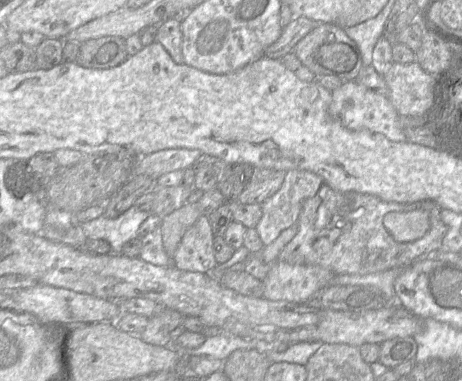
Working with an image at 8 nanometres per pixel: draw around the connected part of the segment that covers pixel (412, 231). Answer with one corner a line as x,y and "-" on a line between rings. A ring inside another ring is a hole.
421,209
392,211
384,216
383,225
396,242
413,242
429,229
429,215

